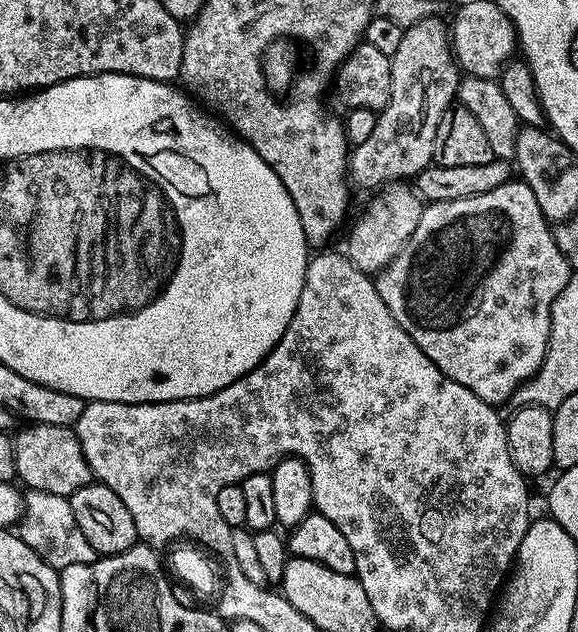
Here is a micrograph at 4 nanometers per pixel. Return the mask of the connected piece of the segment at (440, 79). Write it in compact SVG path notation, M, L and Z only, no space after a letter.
M433 17L421 20L419 23L413 24L411 27L404 29L403 35L401 36L401 45L397 48L397 52L393 52L393 56L391 57L391 95L389 96L389 104L385 104L385 108L378 111L375 119L375 127L373 128L372 134L369 135L369 140L365 140L365 144L354 147L349 154L349 182L352 187L360 186L363 190L371 190L370 192L375 192L392 182L414 179L425 167L432 165L433 159L437 154L435 149L437 128L441 124L445 112L450 110L453 103L456 101L459 92L459 80L461 77L461 71L451 49L449 26L446 21L444 23L443 21L444 19L442 17Z

